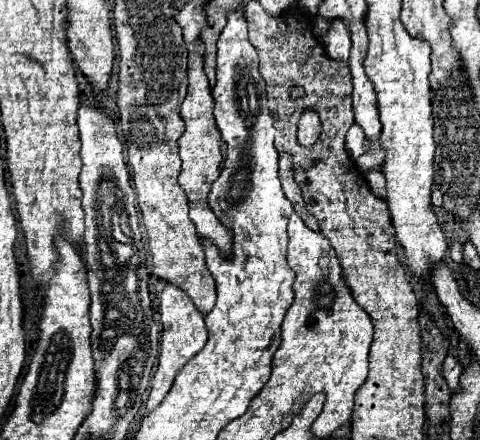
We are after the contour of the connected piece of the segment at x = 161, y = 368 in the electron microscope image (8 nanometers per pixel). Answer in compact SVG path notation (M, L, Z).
M166 283L162 295L160 295L160 315L162 315L162 343L160 343L160 361L158 361L158 369L152 377L152 389L150 389L150 397L146 403L146 413L154 411L166 397L166 393L170 391L176 373L190 361L192 355L196 355L208 339L208 331L204 325L204 315L196 309L196 305L192 303L192 299L176 285Z

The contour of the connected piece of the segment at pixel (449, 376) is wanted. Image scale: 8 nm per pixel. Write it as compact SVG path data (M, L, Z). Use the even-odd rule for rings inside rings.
M446 357L444 363L442 363L442 377L446 379L446 383L452 391L458 389L460 373L462 373L462 365L458 363L458 359L456 357Z

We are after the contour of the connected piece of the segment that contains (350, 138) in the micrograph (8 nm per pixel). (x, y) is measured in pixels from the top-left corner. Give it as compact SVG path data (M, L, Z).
M356 123L346 133L346 151L352 159L358 159L364 153L364 133Z

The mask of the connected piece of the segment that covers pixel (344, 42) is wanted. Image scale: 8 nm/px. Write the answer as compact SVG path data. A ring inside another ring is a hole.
M342 19L330 21L330 29L324 33L322 43L326 47L326 53L332 59L348 61L348 55L350 55L350 33L348 33L348 29L346 29Z

